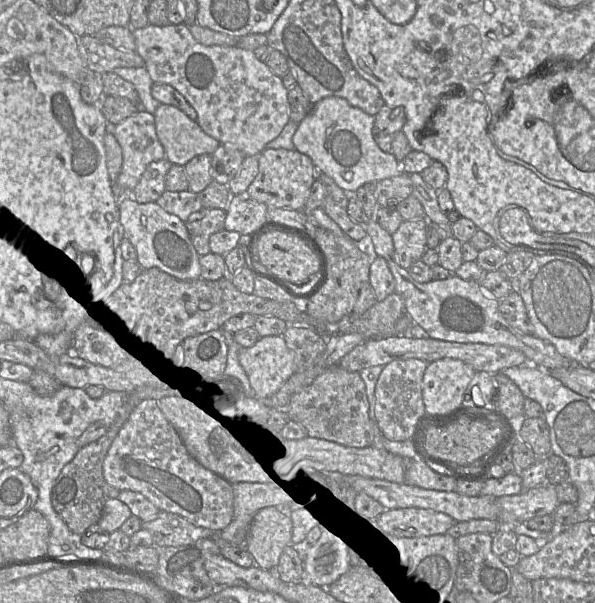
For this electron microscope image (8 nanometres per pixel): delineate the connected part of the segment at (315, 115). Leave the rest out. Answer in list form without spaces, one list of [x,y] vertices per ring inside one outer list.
[[[326,97],[315,103],[307,116],[299,123],[292,141],[300,153],[307,155],[315,165],[317,174],[326,174],[346,193],[352,195],[366,183],[376,183],[405,173],[402,164],[392,153],[382,151],[375,141],[375,117],[352,106],[340,97]]]

